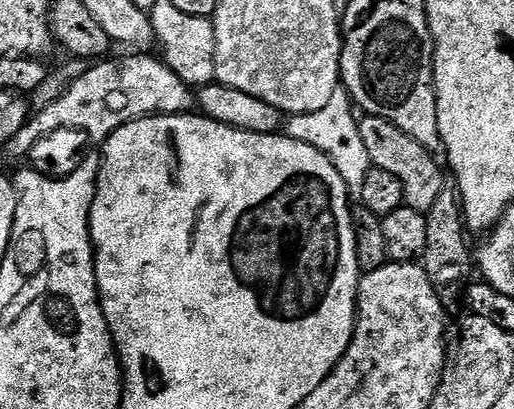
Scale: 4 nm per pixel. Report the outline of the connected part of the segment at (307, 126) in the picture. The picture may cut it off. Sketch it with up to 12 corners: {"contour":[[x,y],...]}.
{"contour":[[352,96],[289,116],[283,132],[315,146],[360,197],[371,165]]}

